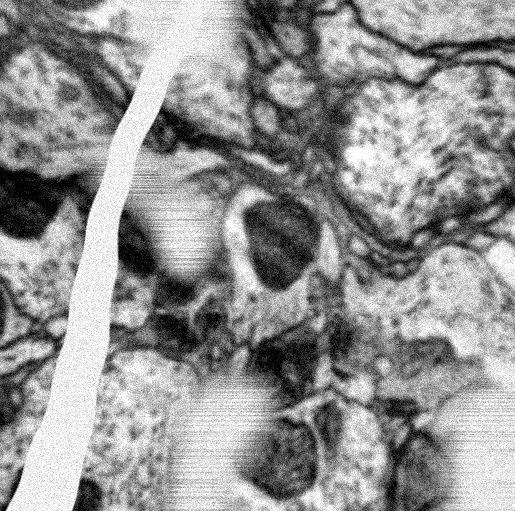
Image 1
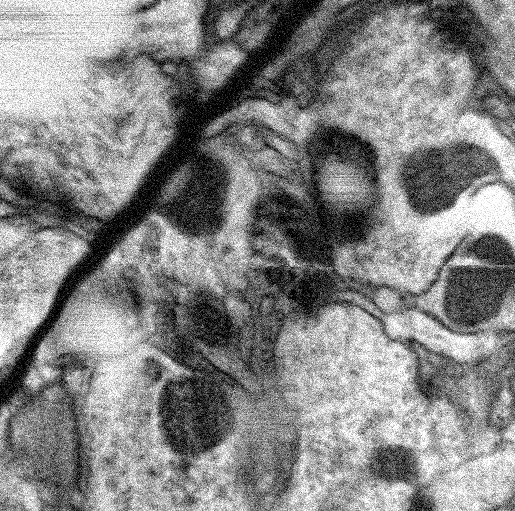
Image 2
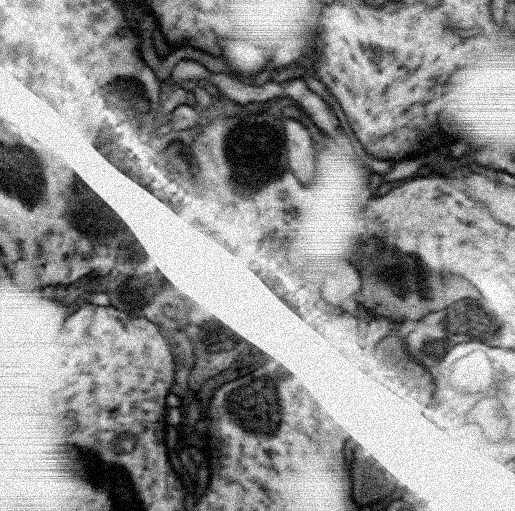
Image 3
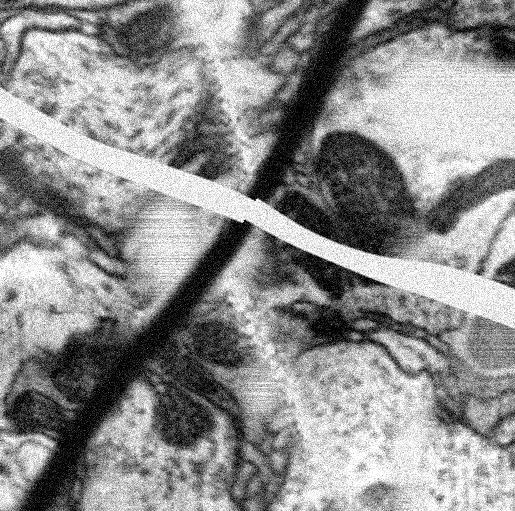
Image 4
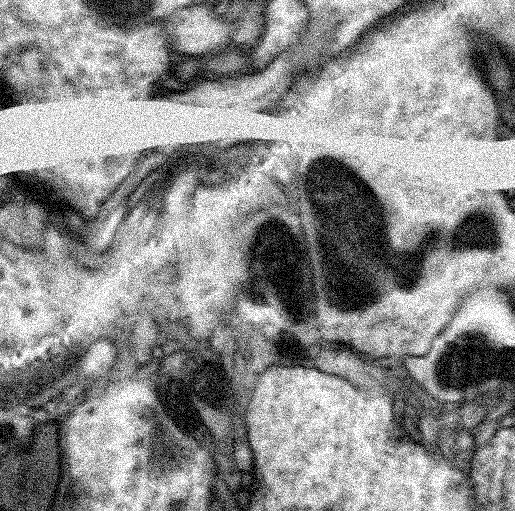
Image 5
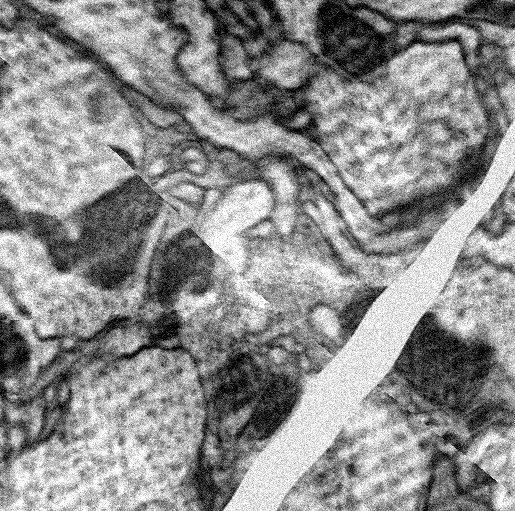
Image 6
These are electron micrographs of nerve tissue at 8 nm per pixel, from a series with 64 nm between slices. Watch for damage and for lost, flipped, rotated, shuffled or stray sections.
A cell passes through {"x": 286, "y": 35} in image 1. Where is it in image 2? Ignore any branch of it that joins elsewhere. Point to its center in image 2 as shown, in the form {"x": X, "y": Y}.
{"x": 227, "y": 22}

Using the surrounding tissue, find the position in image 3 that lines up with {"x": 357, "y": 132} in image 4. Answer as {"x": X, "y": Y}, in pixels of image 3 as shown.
{"x": 119, "y": 74}

